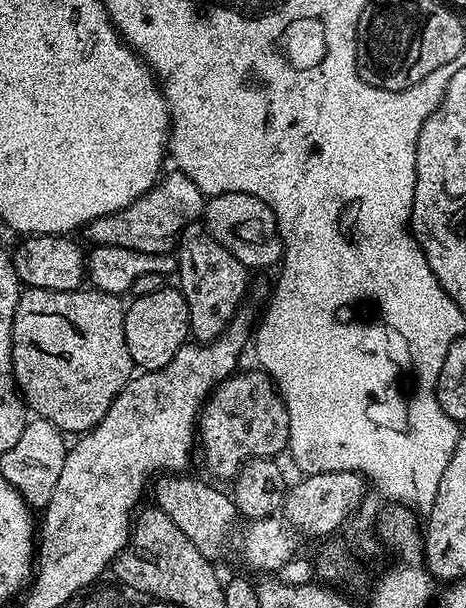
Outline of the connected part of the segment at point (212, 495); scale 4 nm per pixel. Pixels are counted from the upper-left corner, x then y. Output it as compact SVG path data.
M163 473L154 480L153 491L155 487L154 506L162 509L165 514L173 521L173 525L177 525L177 529L181 529L181 533L185 533L185 537L189 537L189 541L193 541L193 545L197 545L197 549L204 557L212 561L219 561L223 555L223 550L227 547L227 538L231 535L231 522L237 519L235 510L235 501L230 494L218 491L215 487L210 487L207 483L202 483L199 479L187 478L181 473Z

